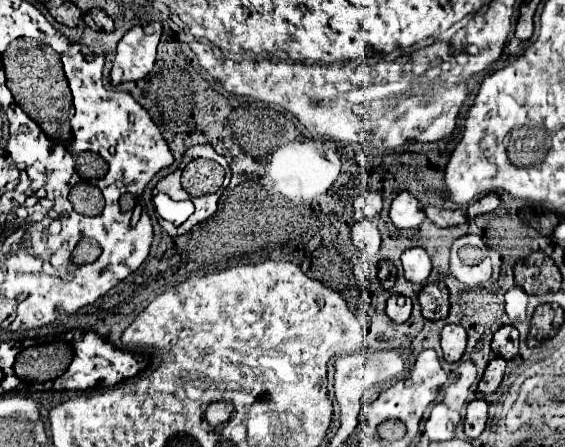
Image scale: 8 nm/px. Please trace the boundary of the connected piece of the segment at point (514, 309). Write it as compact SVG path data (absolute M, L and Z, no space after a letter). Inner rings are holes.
M512 287L506 291L506 315L510 321L524 321L526 319L526 305L528 305L528 295L520 287Z

